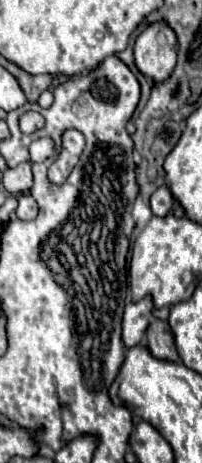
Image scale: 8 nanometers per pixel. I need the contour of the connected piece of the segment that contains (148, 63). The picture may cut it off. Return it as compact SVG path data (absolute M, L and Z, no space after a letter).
M151 24L139 34L135 42L135 66L141 74L153 78L153 82L163 82L171 76L177 64L177 36L165 24Z

